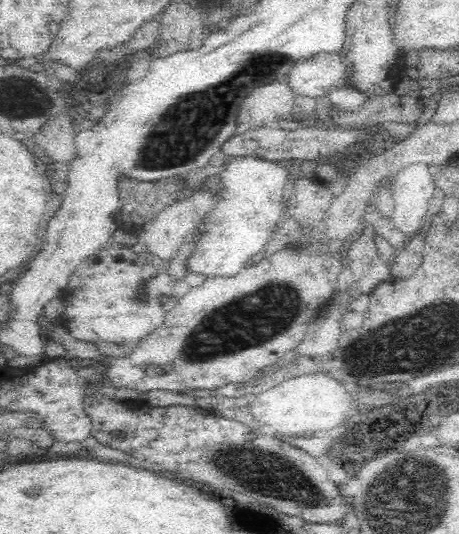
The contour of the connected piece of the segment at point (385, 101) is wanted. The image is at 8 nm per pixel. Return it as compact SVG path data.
M416 94L401 96L383 95L368 98L357 111L345 113L334 109L333 122L345 125L379 124L396 122L397 124L417 125L423 122L421 115L425 113L425 104Z

